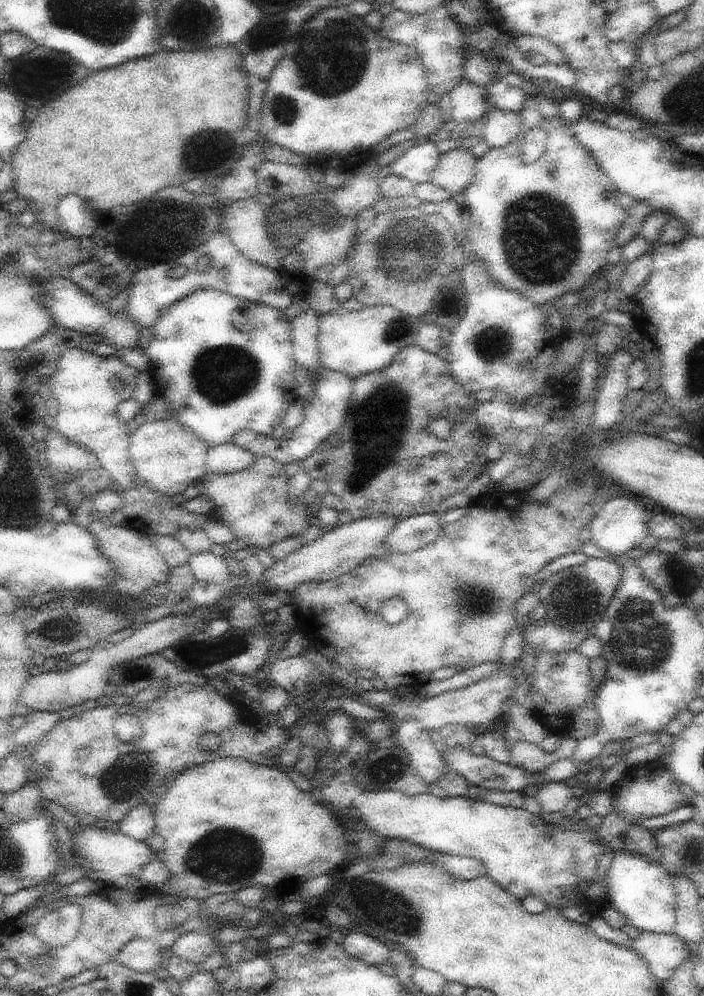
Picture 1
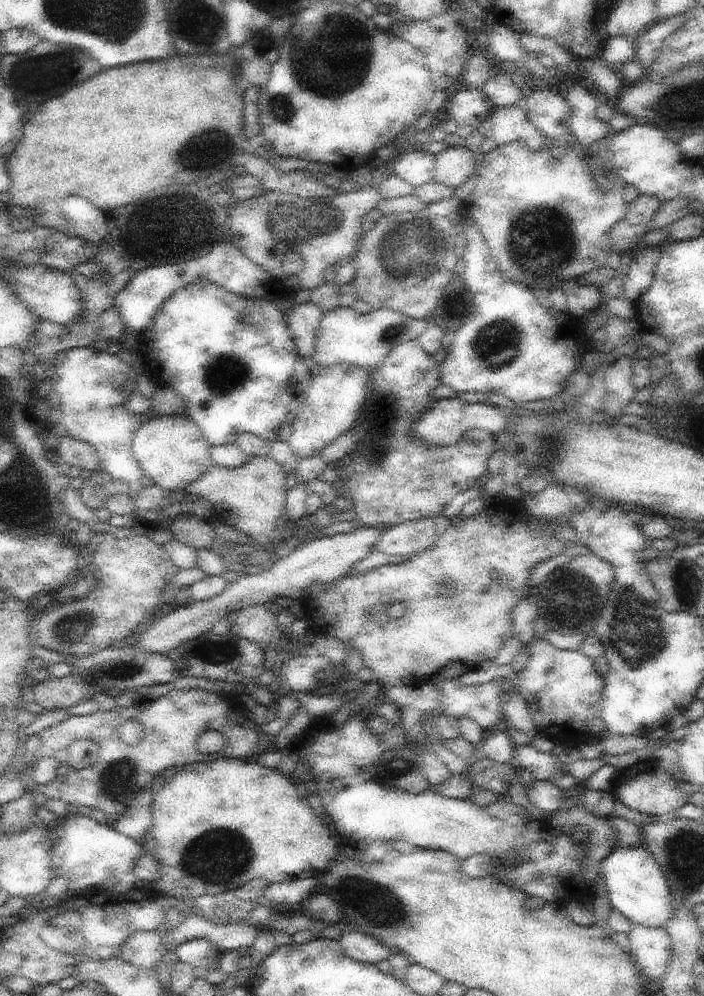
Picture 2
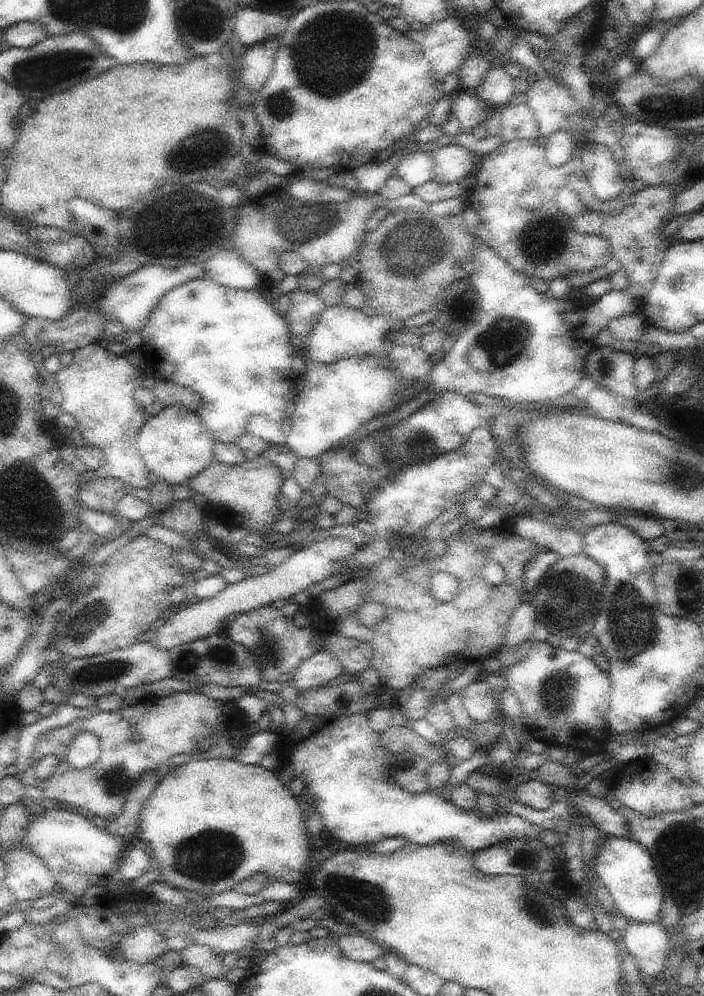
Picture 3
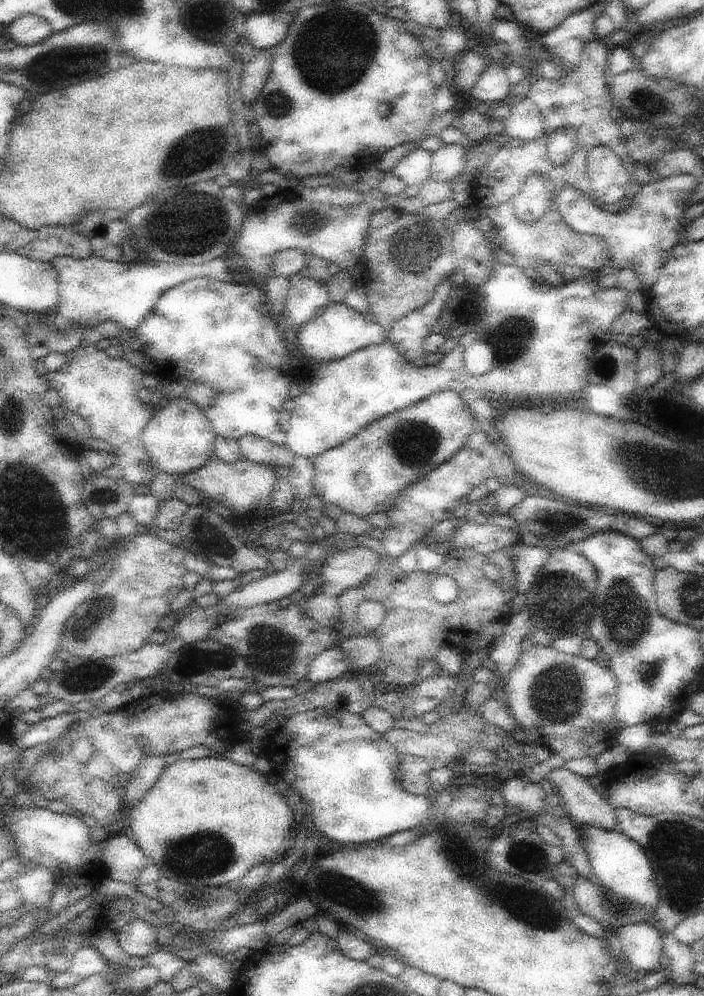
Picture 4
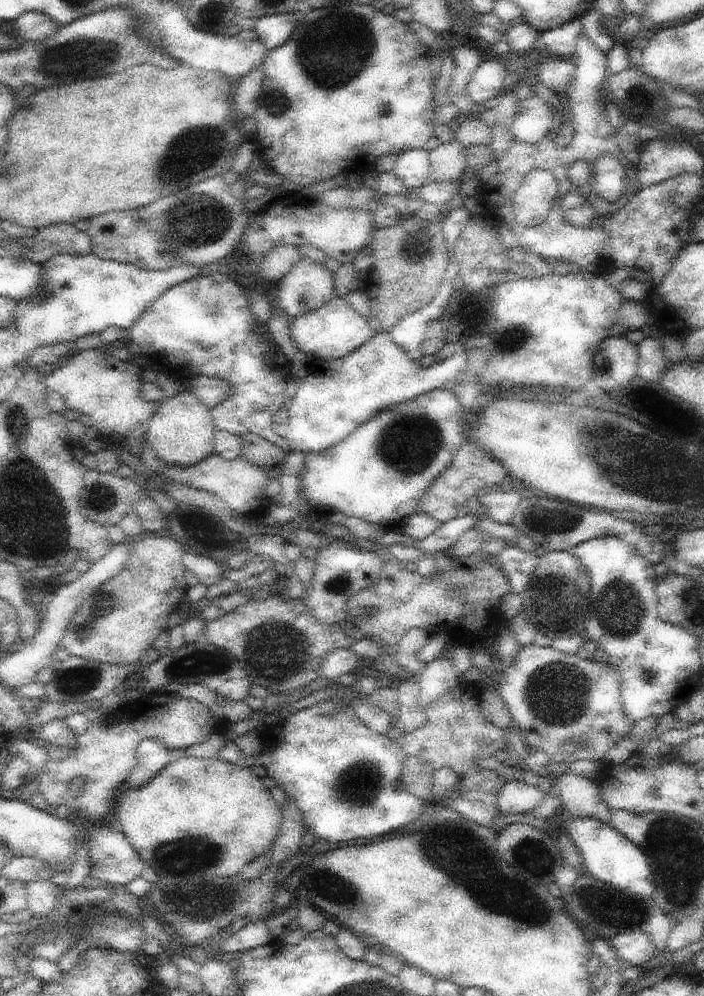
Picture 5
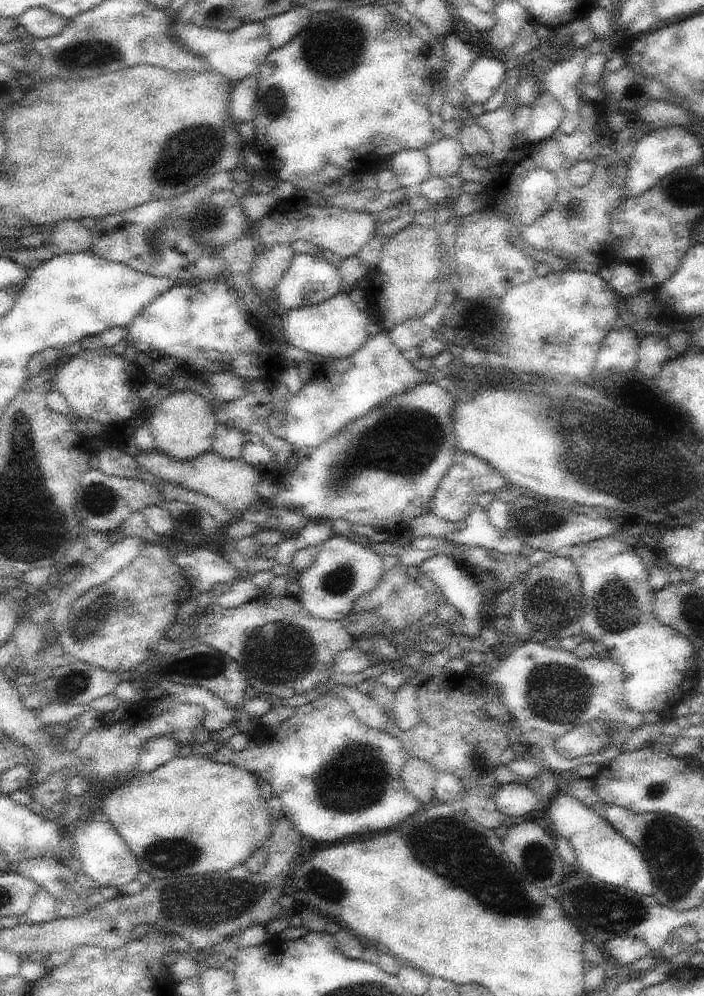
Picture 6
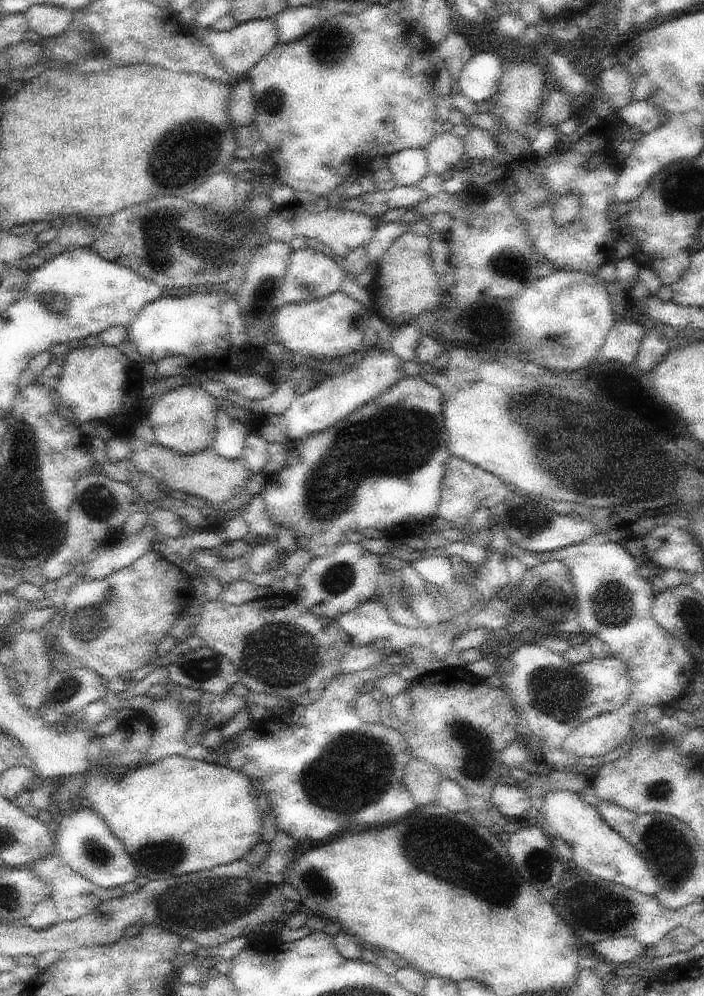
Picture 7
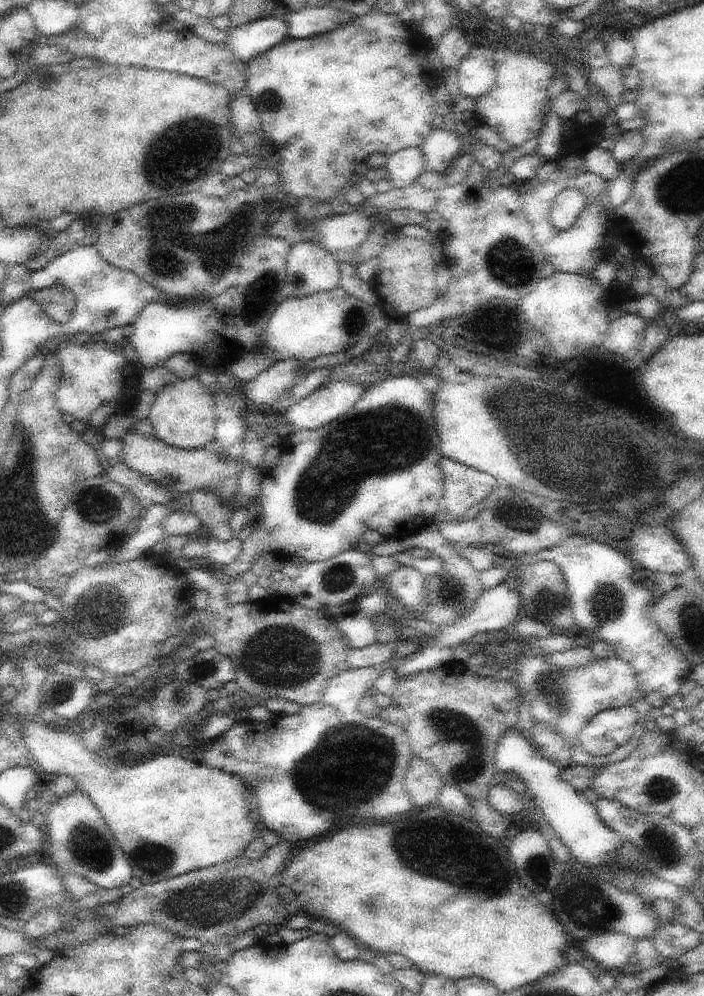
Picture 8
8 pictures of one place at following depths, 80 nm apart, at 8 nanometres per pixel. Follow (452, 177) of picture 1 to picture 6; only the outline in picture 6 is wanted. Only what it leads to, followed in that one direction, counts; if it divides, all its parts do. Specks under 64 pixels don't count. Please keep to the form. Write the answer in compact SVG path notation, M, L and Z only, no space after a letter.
M443 136L425 151L430 160L432 175L443 179L458 175L465 152L456 136Z

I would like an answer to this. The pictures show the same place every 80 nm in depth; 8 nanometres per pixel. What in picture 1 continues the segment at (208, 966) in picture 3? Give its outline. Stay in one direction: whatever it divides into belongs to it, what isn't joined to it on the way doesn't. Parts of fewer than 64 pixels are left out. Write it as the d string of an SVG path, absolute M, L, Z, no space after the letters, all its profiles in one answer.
M192 930L182 934L172 944L172 952L194 964L203 964L208 956L219 949L216 937Z

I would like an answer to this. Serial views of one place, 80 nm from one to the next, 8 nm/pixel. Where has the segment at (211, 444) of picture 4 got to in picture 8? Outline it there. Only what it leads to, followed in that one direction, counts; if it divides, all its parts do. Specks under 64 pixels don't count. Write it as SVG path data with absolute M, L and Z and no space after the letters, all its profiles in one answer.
M198 377L178 379L156 394L148 416L155 435L168 444L188 449L203 449L215 440L217 416L214 394Z

